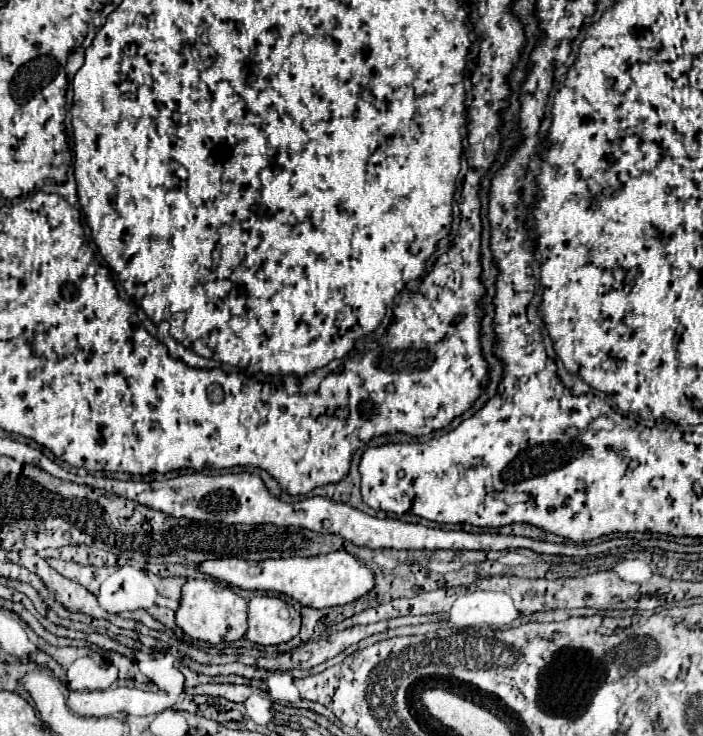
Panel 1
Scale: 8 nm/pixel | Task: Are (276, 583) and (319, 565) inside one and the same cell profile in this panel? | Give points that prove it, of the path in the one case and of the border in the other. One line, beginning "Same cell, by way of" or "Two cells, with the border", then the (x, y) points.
Same cell, by way of (277, 582)

